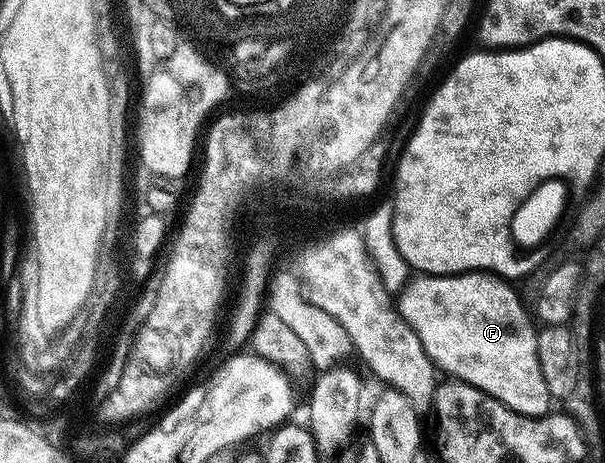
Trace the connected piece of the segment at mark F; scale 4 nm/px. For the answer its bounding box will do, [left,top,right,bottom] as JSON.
[396,270,552,418]

